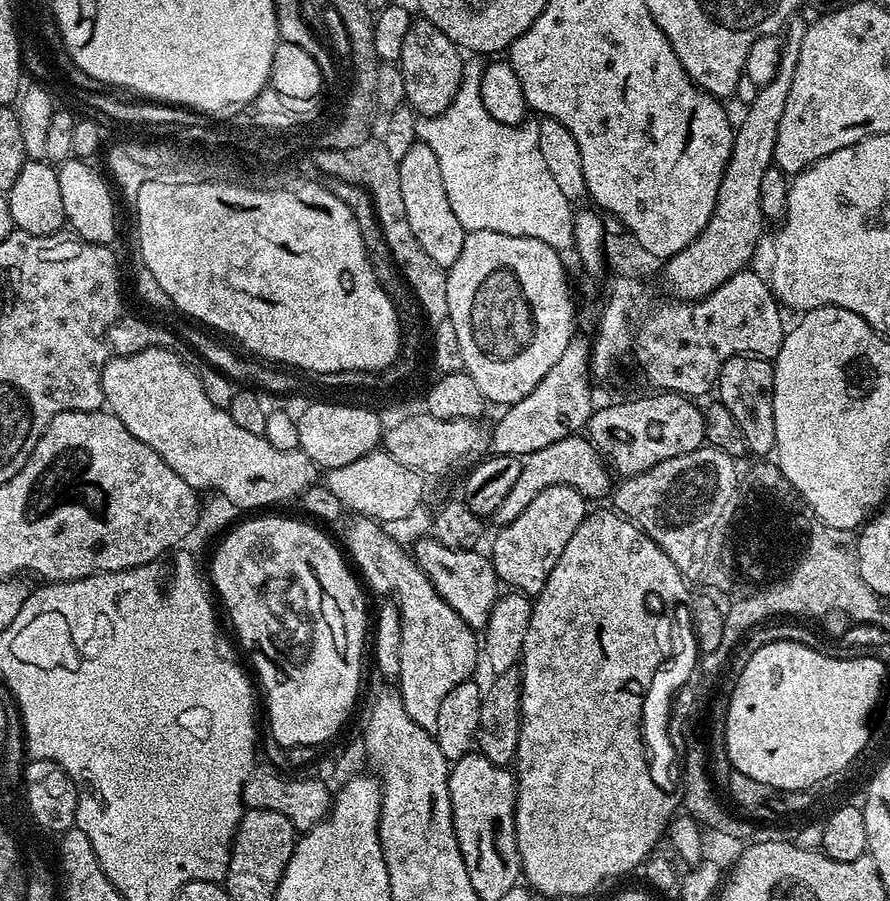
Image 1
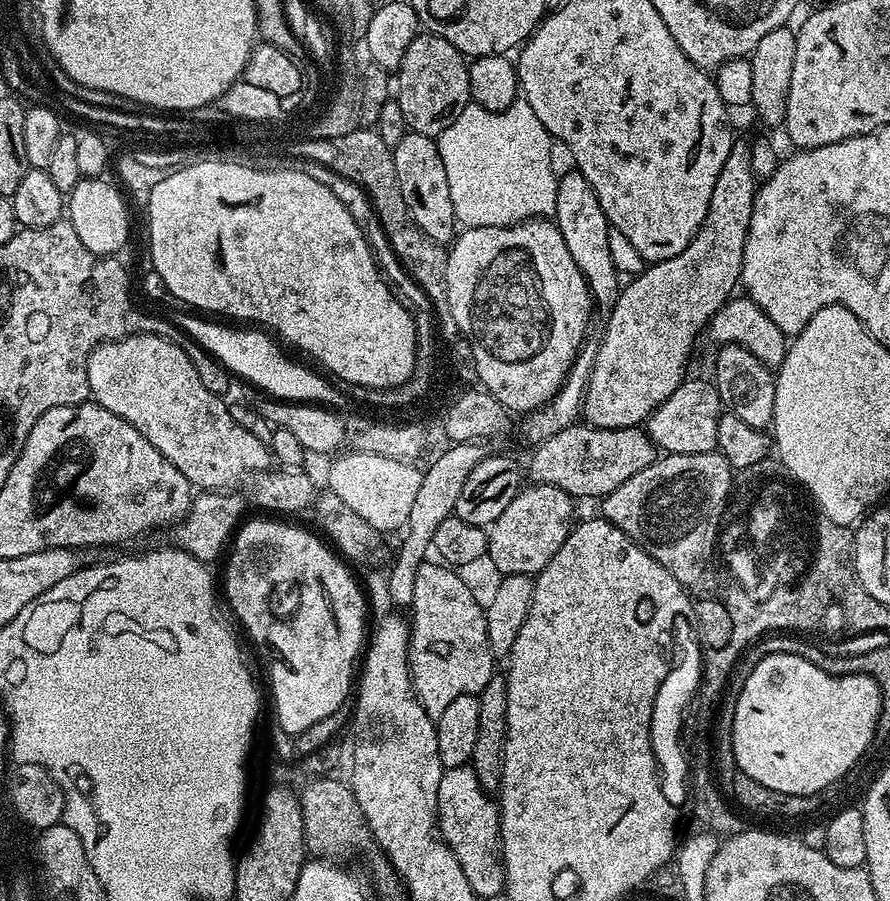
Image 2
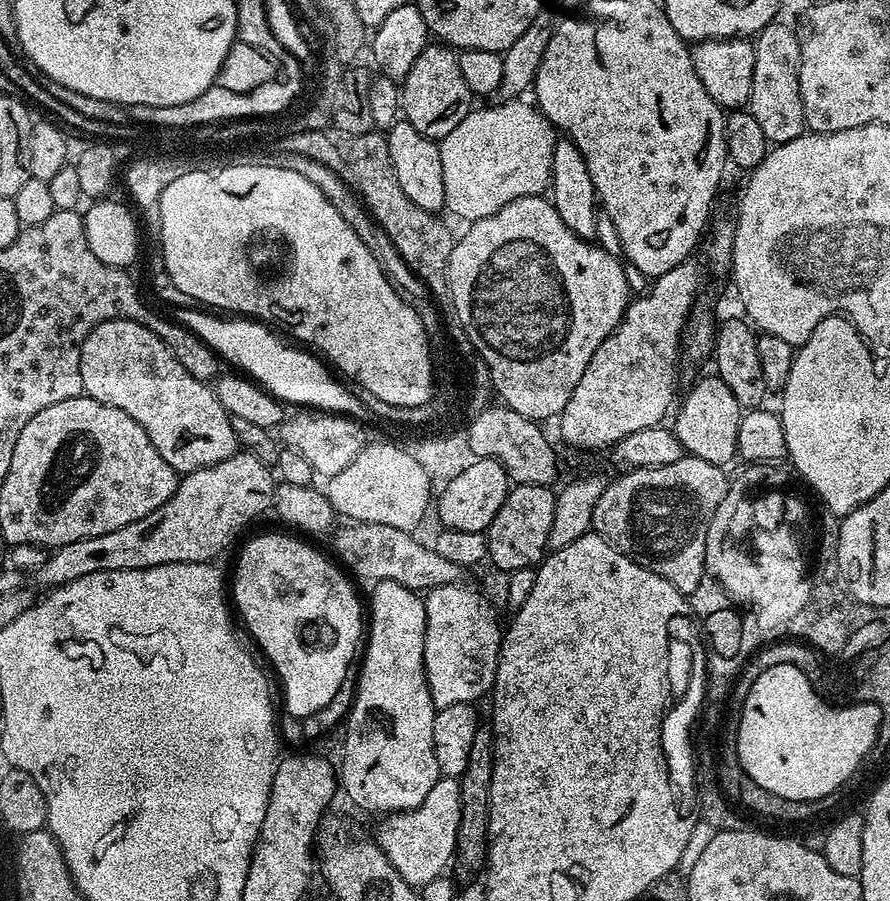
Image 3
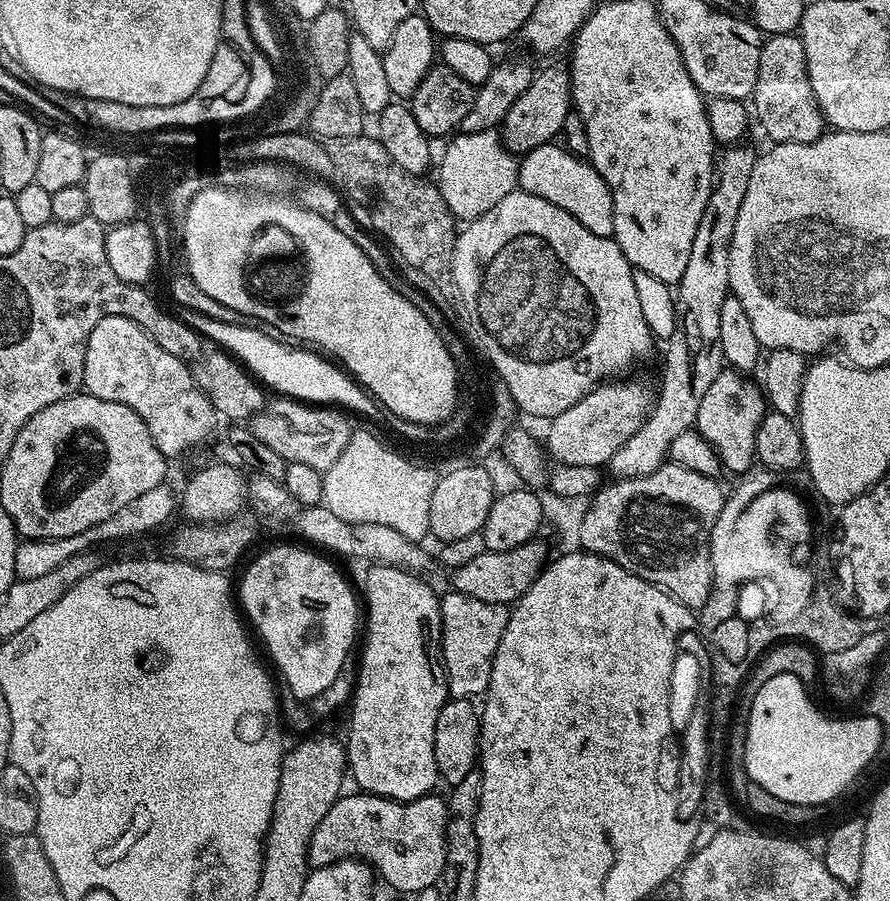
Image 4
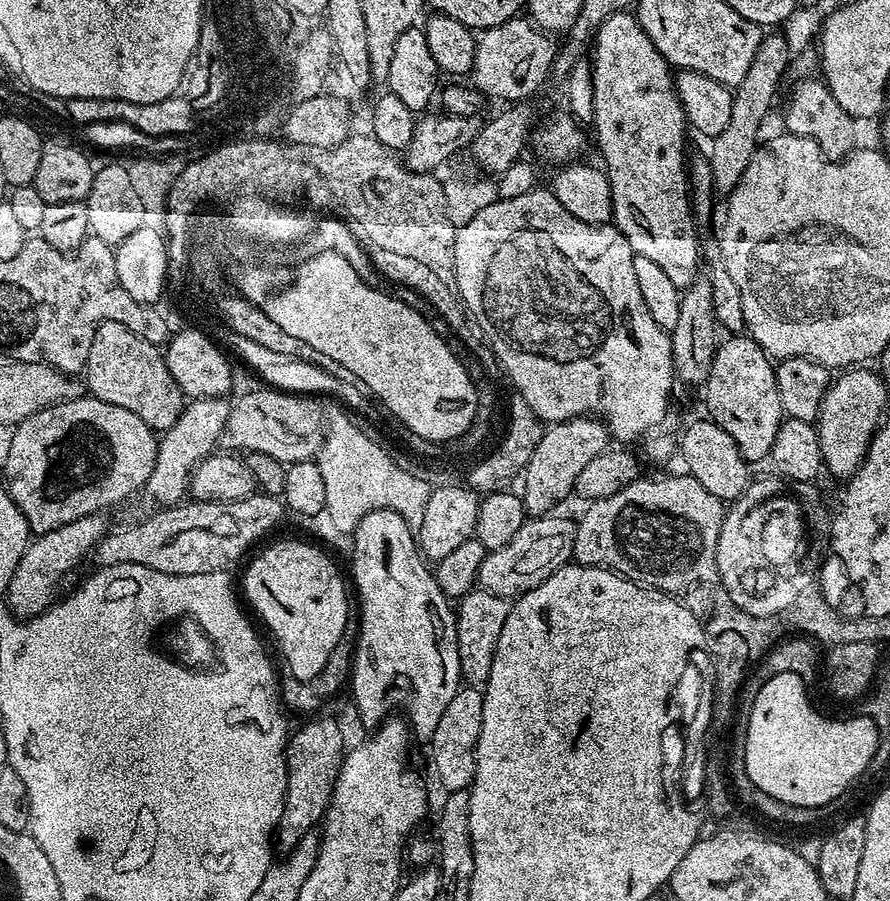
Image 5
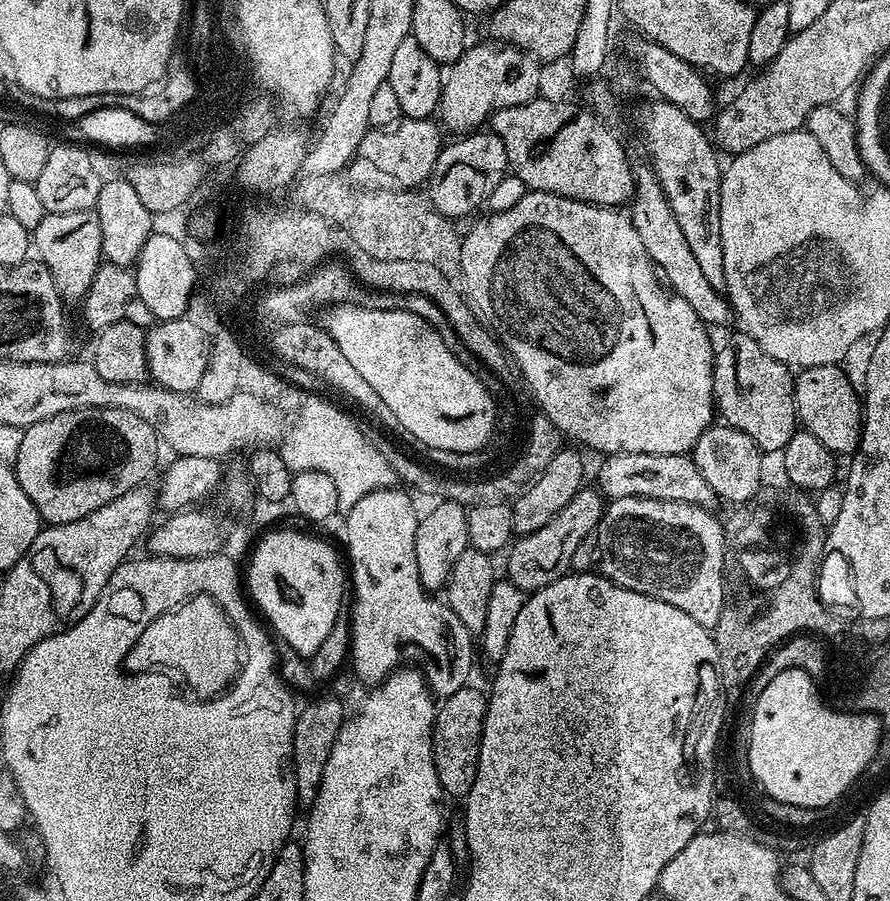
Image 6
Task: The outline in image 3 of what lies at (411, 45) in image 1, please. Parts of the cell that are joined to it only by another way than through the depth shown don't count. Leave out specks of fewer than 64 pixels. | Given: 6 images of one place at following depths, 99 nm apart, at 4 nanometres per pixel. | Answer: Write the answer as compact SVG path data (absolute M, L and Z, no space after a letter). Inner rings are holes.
M432 42L424 47L400 85L400 107L403 119L410 122L414 126L414 130L422 134L423 137L428 137L431 140L438 142L444 139L446 134L450 134L450 131L454 130L454 127L462 122L462 118L468 116L472 110L470 104L474 102L474 97L466 84L466 78L462 75L459 55L447 45Z

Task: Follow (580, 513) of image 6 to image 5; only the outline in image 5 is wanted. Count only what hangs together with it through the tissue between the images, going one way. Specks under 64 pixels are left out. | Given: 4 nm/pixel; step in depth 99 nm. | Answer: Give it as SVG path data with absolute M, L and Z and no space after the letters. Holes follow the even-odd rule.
M560 514L525 519L522 530L518 530L518 534L514 534L514 538L506 542L506 546L488 552L480 567L479 587L490 594L519 598L542 586L542 582L546 582L546 578L554 574L554 570L569 563L573 559L577 521L556 515Z

